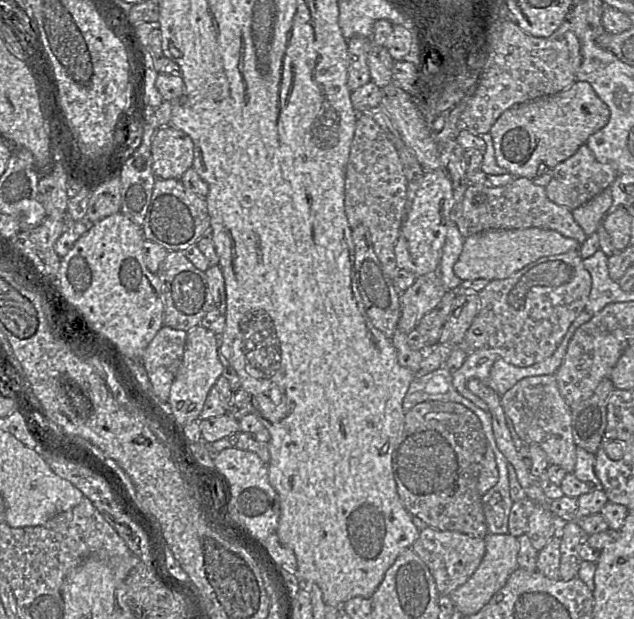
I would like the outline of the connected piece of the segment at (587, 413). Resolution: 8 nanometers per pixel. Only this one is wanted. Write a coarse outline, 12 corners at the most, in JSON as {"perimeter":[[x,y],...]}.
{"perimeter":[[604,379],[570,407],[574,442],[593,455],[603,440],[614,389]]}

